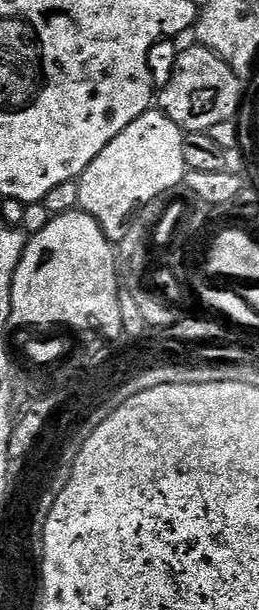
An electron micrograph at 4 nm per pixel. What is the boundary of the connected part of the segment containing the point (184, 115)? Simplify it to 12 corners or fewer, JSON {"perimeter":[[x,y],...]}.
{"perimeter":[[215,52],[177,55],[159,109],[186,134],[232,122],[242,79]]}

